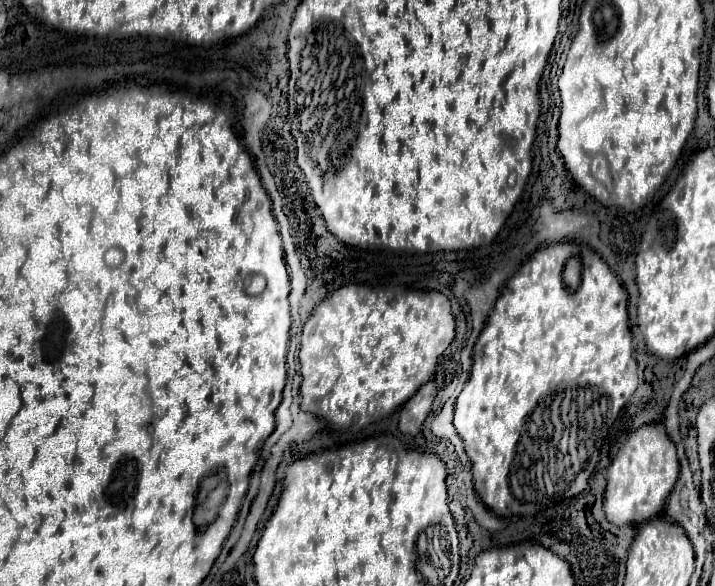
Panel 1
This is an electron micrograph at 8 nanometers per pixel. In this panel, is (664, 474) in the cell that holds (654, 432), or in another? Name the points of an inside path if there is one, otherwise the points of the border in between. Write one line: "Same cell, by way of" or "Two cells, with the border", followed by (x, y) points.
Same cell, by way of (670, 452), (665, 474)

